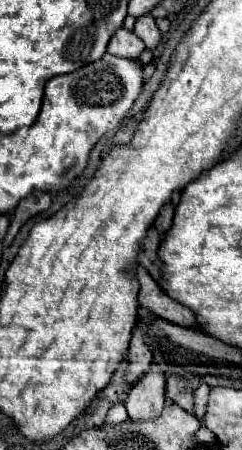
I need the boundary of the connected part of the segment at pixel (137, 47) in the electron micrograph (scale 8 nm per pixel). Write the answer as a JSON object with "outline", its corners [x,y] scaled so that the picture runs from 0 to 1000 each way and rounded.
{"outline":[[[504,60],[504,64],[488,64],[479,78],[455,87],[446,113],[455,113],[463,122],[488,122],[488,127],[570,131],[579,118],[595,113],[595,96],[587,96],[545,69],[521,69],[521,64]]]}

